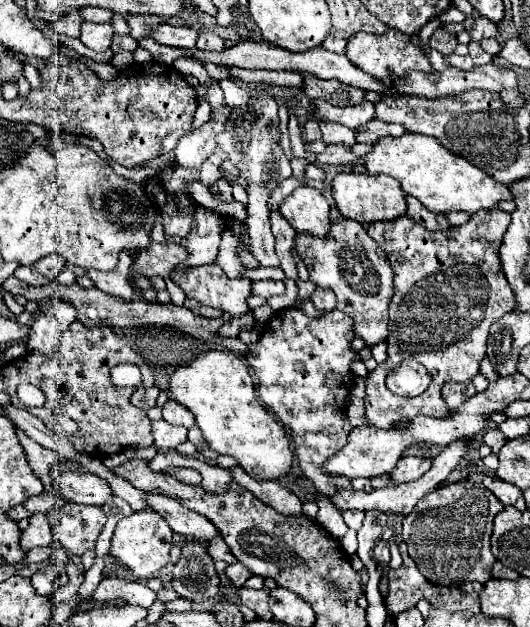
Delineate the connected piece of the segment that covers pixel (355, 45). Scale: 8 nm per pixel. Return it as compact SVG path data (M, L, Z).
M430 20L428 24L424 24L424 28L420 28L418 32L414 32L420 40L420 46L412 44L412 36L398 32L396 28L388 28L384 34L370 34L370 32L356 32L354 36L350 36L348 40L348 48L346 48L346 56L352 64L356 64L360 70L372 74L376 80L380 80L384 86L392 88L392 74L394 76L406 76L410 70L420 70L420 72L436 72L430 64L428 58L428 50L430 50L430 38L432 34L438 30L440 22L438 20Z

